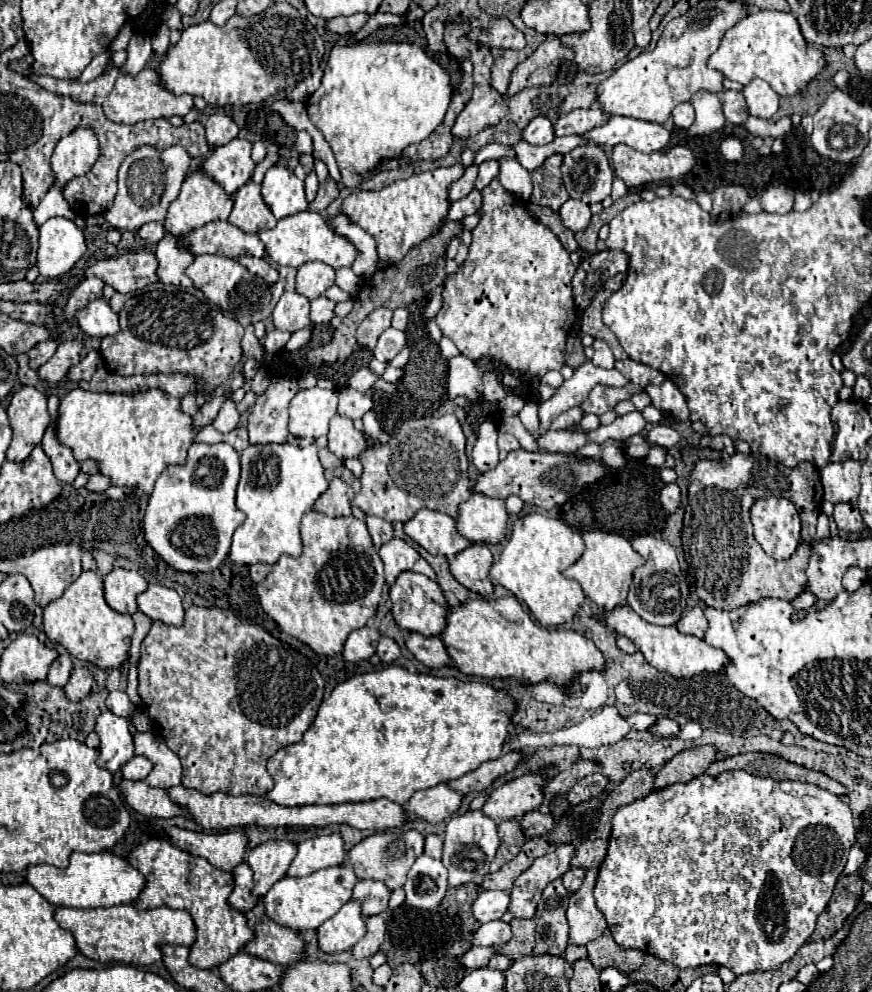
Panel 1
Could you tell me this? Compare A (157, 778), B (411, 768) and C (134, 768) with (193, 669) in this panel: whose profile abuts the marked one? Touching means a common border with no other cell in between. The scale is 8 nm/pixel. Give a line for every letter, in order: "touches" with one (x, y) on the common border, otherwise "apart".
A: touches (173, 752)
B: touches (285, 746)
C: apart

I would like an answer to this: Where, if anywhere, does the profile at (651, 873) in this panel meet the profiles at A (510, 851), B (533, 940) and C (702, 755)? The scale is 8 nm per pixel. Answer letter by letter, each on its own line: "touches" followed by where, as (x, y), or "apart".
A: apart
B: apart
C: touches (679, 782)

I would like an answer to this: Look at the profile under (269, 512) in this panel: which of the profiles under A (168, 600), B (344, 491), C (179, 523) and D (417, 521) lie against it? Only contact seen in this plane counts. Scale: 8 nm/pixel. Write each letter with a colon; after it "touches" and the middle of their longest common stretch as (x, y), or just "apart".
A: apart
B: touches (321, 494)
C: touches (237, 506)
D: apart

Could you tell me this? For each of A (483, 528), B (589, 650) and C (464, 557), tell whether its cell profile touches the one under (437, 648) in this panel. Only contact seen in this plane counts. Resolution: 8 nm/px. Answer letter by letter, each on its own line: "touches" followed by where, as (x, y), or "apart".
A: apart
B: touches (446, 649)
C: apart

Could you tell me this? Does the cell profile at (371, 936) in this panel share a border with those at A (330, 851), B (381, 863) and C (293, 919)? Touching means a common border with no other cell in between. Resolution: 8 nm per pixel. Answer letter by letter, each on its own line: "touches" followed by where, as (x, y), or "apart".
A: apart
B: apart
C: apart

